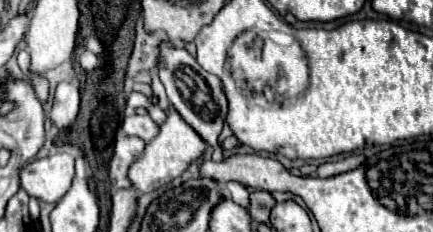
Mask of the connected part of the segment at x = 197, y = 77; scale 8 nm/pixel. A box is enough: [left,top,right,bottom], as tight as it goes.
[158,43,228,147]

